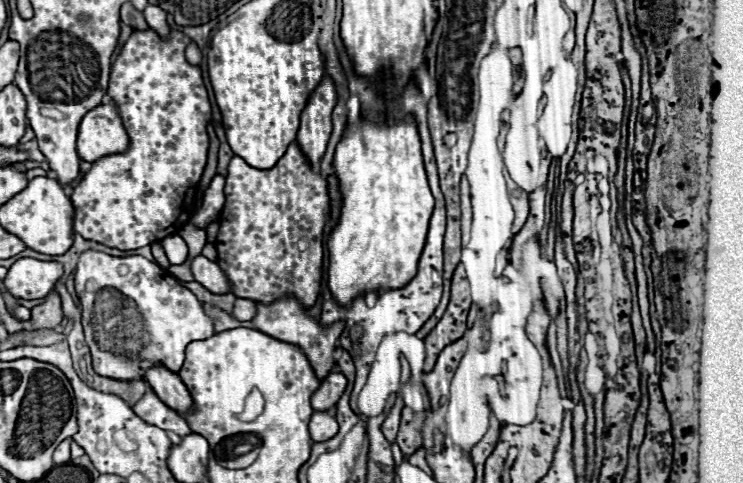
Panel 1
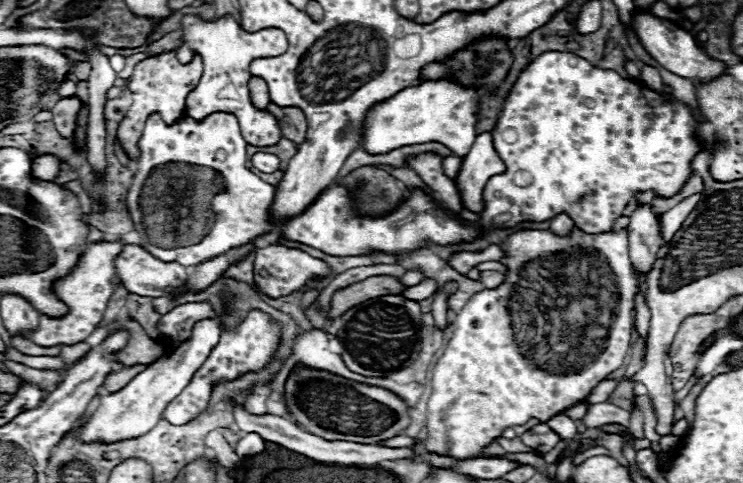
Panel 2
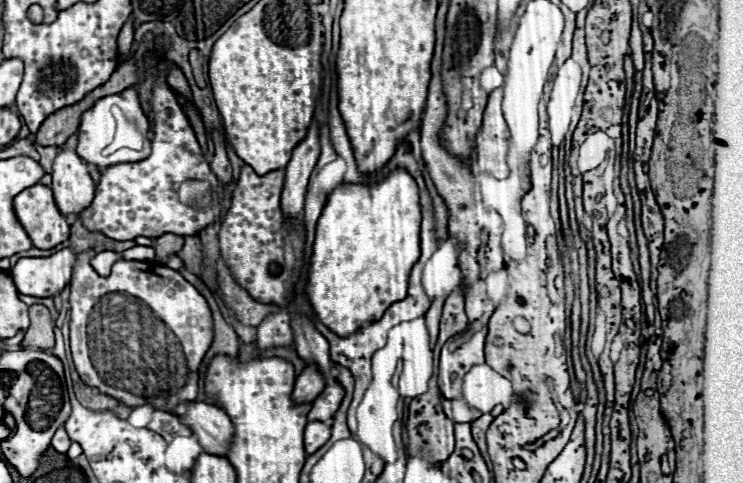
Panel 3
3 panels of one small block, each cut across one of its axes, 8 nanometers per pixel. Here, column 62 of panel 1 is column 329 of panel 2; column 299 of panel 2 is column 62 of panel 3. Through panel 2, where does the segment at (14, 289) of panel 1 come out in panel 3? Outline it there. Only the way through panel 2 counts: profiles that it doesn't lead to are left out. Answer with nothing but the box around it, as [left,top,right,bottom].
[10,248,76,298]

